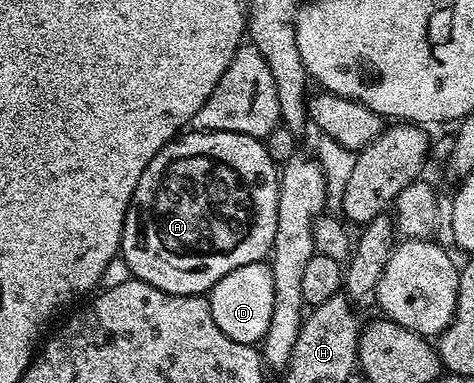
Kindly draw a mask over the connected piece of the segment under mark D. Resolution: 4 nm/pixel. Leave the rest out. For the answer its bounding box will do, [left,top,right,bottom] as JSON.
[208,260,273,346]

